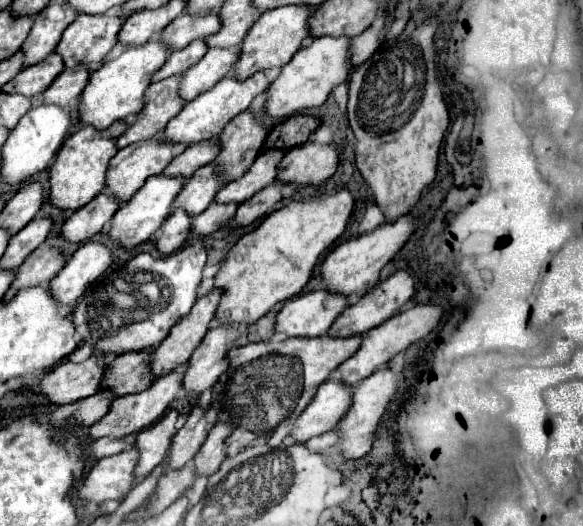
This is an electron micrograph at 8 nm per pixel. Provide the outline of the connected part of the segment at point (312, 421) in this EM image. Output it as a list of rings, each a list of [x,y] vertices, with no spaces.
[[[330,378],[320,384],[318,392],[298,416],[290,440],[294,444],[304,444],[314,436],[320,436],[328,430],[334,430],[342,414],[346,414],[352,402],[352,388],[342,384],[338,378]]]

